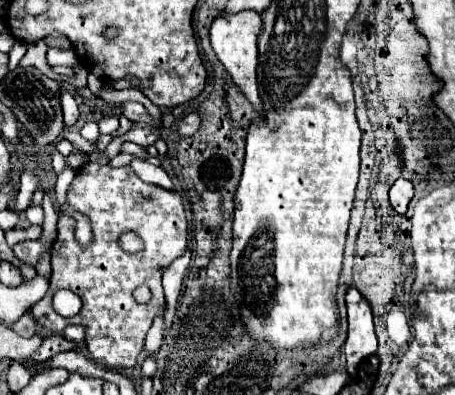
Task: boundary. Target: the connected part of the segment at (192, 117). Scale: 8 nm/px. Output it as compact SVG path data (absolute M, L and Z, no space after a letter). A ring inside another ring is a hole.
M191 111L191 113L187 113L187 115L179 121L177 131L179 131L181 137L193 137L195 131L199 129L199 125L201 125L201 121L199 121L199 113Z

